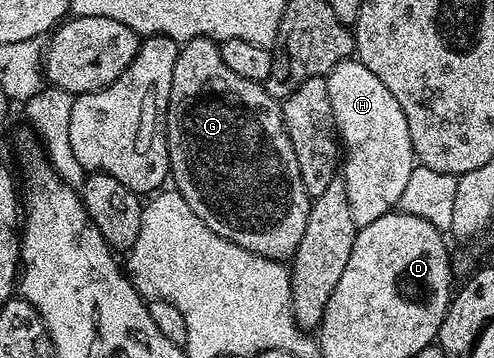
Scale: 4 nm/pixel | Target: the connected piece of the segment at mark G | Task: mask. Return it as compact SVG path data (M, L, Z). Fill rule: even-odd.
M199 36L199 37L198 37L198 38L194 38L194 39L193 39L193 40L189 40L189 41L187 41L187 43L185 43L185 44L184 44L184 45L183 45L183 47L181 47L181 50L180 50L180 53L179 53L179 54L178 54L178 62L174 62L174 70L173 70L173 71L172 71L172 81L171 81L171 82L170 82L170 98L169 98L169 99L168 99L168 117L167 117L167 118L166 118L166 126L167 126L167 127L168 127L168 166L169 166L169 169L170 169L170 180L171 180L171 183L173 183L173 182L174 182L174 183L176 183L176 184L173 184L173 185L174 185L174 188L175 188L175 191L177 191L177 192L180 192L180 193L181 193L181 194L182 194L182 198L186 198L186 202L187 202L187 203L188 203L188 205L189 205L189 206L190 206L190 210L194 210L194 214L198 214L198 218L202 218L202 222L206 222L206 226L210 226L210 230L214 230L214 234L218 234L218 235L219 235L219 236L221 236L221 237L222 237L222 238L226 238L226 239L227 239L227 240L229 240L229 241L230 241L230 242L234 242L234 243L235 243L235 244L237 244L237 245L238 245L238 246L242 246L242 247L243 247L243 248L245 248L245 249L246 249L246 250L250 250L250 251L251 251L251 252L253 252L253 253L254 253L254 254L258 254L258 255L259 255L259 256L265 256L265 257L266 257L266 258L267 258L267 260L278 260L278 261L281 261L281 262L284 262L284 261L287 261L287 260L288 260L288 259L289 259L289 258L291 258L291 257L293 257L293 256L295 256L295 255L296 255L296 248L297 248L297 247L298 247L298 245L300 245L300 243L301 243L301 242L302 242L302 234L306 234L306 218L307 218L307 217L308 217L308 215L309 215L309 214L310 214L310 206L311 206L311 205L312 205L312 200L311 200L311 199L310 199L310 197L309 197L309 195L308 195L308 192L307 192L307 186L306 186L306 185L304 185L304 184L303 184L303 182L302 182L302 174L301 174L301 173L300 173L300 172L299 172L299 160L298 160L298 158L297 158L297 157L296 157L296 156L295 156L295 148L294 148L294 146L292 146L292 145L291 145L291 142L290 142L290 138L289 138L289 137L288 137L288 136L287 136L287 131L286 131L286 130L285 130L285 128L284 128L284 110L283 110L283 107L282 107L282 104L281 104L281 101L278 101L278 100L276 100L276 99L275 99L275 98L273 98L273 96L271 96L271 95L270 95L270 93L268 93L268 92L267 92L267 90L265 90L265 89L264 89L264 86L263 86L263 84L259 84L259 83L258 83L258 82L254 82L254 81L253 81L253 80L251 80L251 79L250 79L250 78L242 78L242 77L241 77L241 76L239 76L239 74L234 74L234 70L230 70L230 66L226 66L226 62L225 62L225 61L224 61L224 59L223 59L223 58L222 58L222 54L221 54L221 53L220 53L220 44L219 44L219 43L217 43L217 41L215 41L215 40L213 40L213 39L211 39L211 38L209 38L209 37L207 37L207 36ZM192 156L256 156L256 160L252 160L252 164L260 164L260 168L256 168L256 184L252 184L252 188L244 188L244 186L245 186L245 183L244 183L244 182L243 182L243 180L242 180L242 179L241 179L241 178L240 178L240 179L237 179L237 177L236 177L236 176L235 176L235 178L234 178L234 177L232 177L232 176L228 176L228 175L230 175L230 174L233 174L233 172L234 172L234 168L233 168L233 167L232 167L232 166L230 166L230 165L214 165L214 166L212 166L212 167L211 167L211 169L209 169L209 170L208 170L208 171L206 171L206 172L200 172L200 176L206 176L206 177L207 177L207 178L208 178L208 179L206 179L206 180L200 180L200 188L192 188Z

